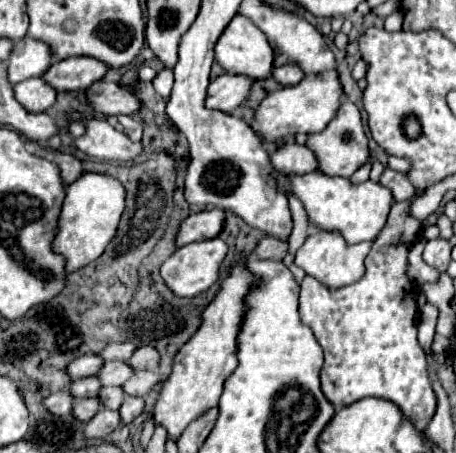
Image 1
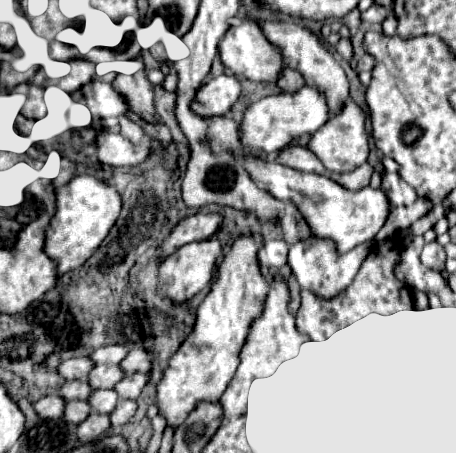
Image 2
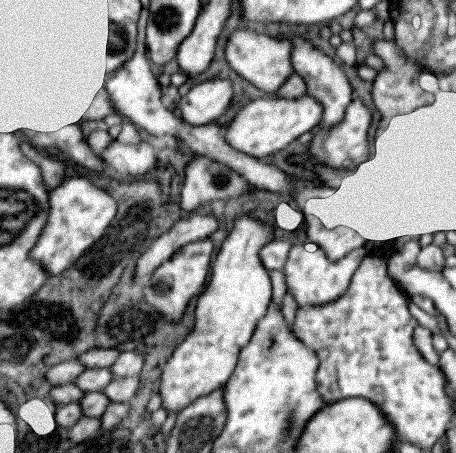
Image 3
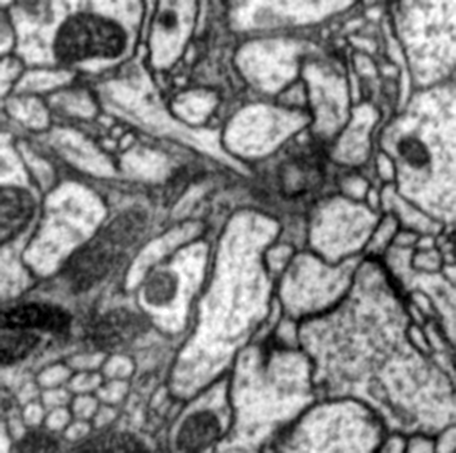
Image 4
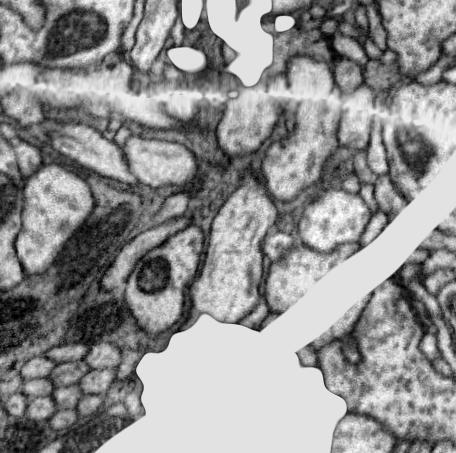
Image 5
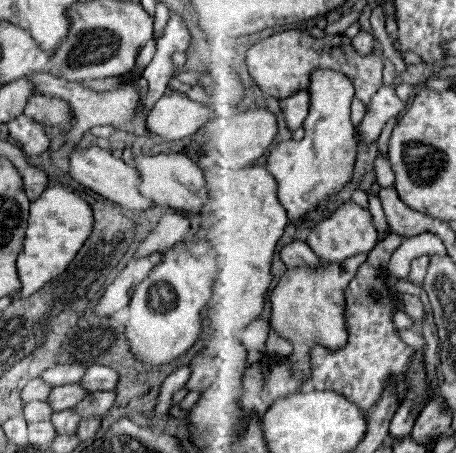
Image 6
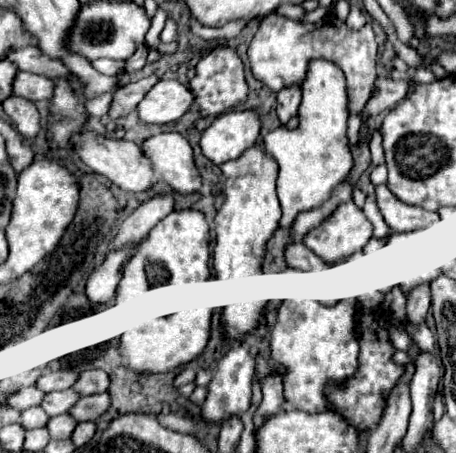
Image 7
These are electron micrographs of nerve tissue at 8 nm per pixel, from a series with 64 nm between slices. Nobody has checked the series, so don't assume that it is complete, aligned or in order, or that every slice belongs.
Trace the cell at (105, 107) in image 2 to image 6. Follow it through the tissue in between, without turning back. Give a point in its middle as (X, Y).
(50, 112)

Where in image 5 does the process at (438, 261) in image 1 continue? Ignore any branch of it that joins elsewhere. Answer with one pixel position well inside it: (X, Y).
(433, 283)

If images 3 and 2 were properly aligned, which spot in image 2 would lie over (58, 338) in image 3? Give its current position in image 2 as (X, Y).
(58, 338)

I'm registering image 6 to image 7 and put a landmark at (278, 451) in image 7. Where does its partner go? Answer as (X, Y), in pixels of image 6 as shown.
(275, 433)

